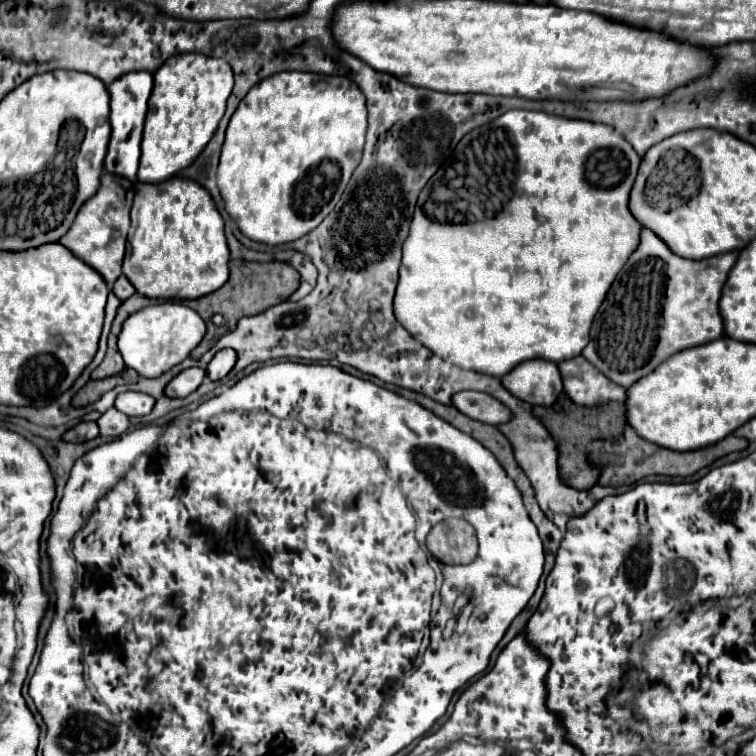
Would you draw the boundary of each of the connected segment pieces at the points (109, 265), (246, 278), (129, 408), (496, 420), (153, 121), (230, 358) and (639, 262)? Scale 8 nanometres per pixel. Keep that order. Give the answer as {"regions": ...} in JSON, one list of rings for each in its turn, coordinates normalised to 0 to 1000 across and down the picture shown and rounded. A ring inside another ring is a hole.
{"regions":[[[[135,229],[132,250],[124,261],[119,261],[103,279],[93,306],[79,316],[85,327],[90,327],[103,343],[108,343],[114,351],[127,356],[143,380],[161,364],[161,340],[167,329],[167,308],[172,298],[172,274],[177,263],[177,253],[169,247],[169,237],[148,229]],[[151,308],[159,308],[151,313]]],[[[320,343],[304,345],[304,369],[283,388],[267,393],[267,396],[257,396],[257,398],[246,398],[246,406],[257,409],[275,430],[272,438],[272,448],[278,454],[283,454],[288,446],[294,446],[296,440],[307,438],[315,427],[317,419],[323,417],[341,417],[347,411],[352,411],[354,406],[378,398],[397,377],[397,364],[389,353],[384,353],[381,348],[328,348]],[[291,414],[296,419],[296,430],[286,433],[278,422],[280,417]]],[[[167,517],[167,520],[159,520],[153,525],[153,533],[151,533],[153,541],[159,541],[164,549],[169,552],[188,552],[188,549],[196,549],[204,538],[204,525],[193,522],[193,520],[180,520],[180,517]]],[[[608,517],[598,525],[598,536],[603,541],[608,541],[608,546],[614,546],[630,557],[640,557],[646,562],[661,562],[677,552],[672,546],[672,538],[667,538],[661,530],[656,530],[646,520]]],[[[262,70],[225,75],[204,97],[204,118],[201,118],[201,126],[196,134],[185,224],[183,224],[180,237],[188,242],[214,242],[214,239],[222,239],[225,234],[230,234],[243,221],[249,221],[265,205],[265,200],[272,194],[272,189],[280,184],[280,179],[299,147],[299,131],[307,120],[307,112],[310,112],[310,99],[307,99],[304,86],[296,78],[270,75]]],[[[294,462],[288,464],[280,478],[275,480],[272,485],[272,496],[280,501],[280,504],[291,504],[294,499],[299,499],[304,493],[304,488],[310,485],[312,480],[312,464],[310,462]]],[[[849,303],[844,329],[836,332],[833,343],[828,345],[828,351],[812,369],[807,385],[802,388],[802,396],[796,398],[783,425],[780,454],[772,459],[770,470],[788,488],[794,488],[794,493],[799,493],[807,504],[815,504],[815,509],[833,512],[847,499],[865,491],[889,467],[952,448],[958,443],[955,419],[950,411],[952,382],[974,340],[976,340],[976,332],[966,332],[966,335],[955,335],[947,340],[926,343],[926,345],[910,345],[910,343],[894,340],[860,303]]]]}

